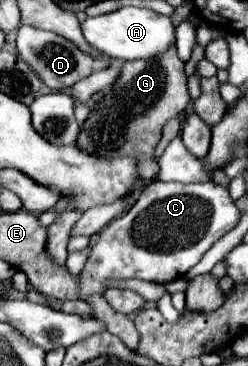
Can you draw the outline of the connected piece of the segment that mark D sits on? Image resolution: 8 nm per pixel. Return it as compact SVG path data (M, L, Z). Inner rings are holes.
M22 25L18 35L16 35L16 45L18 45L18 53L20 57L32 65L32 69L38 73L38 77L56 91L66 91L70 89L74 83L78 83L80 79L88 77L92 71L100 71L110 67L110 63L106 59L92 59L86 53L82 53L80 49L76 49L76 45L72 45L72 41L68 41L66 37L60 37L58 33L52 31L42 31L36 29L32 25Z

